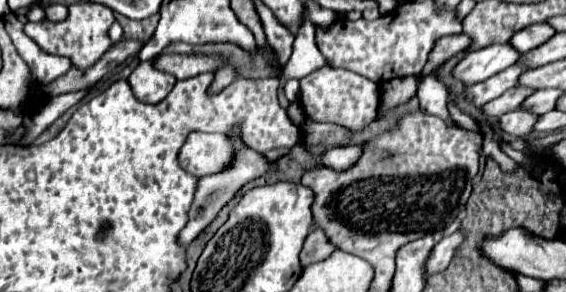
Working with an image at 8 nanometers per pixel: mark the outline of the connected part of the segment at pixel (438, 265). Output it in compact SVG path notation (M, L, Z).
M457 230L457 232L453 232L451 236L443 238L443 240L433 248L433 254L429 256L427 266L425 266L425 268L427 268L427 276L431 276L431 274L435 274L435 272L443 272L443 270L451 264L453 256L457 254L457 250L459 250L461 244L463 244L463 238L465 238L463 230Z

